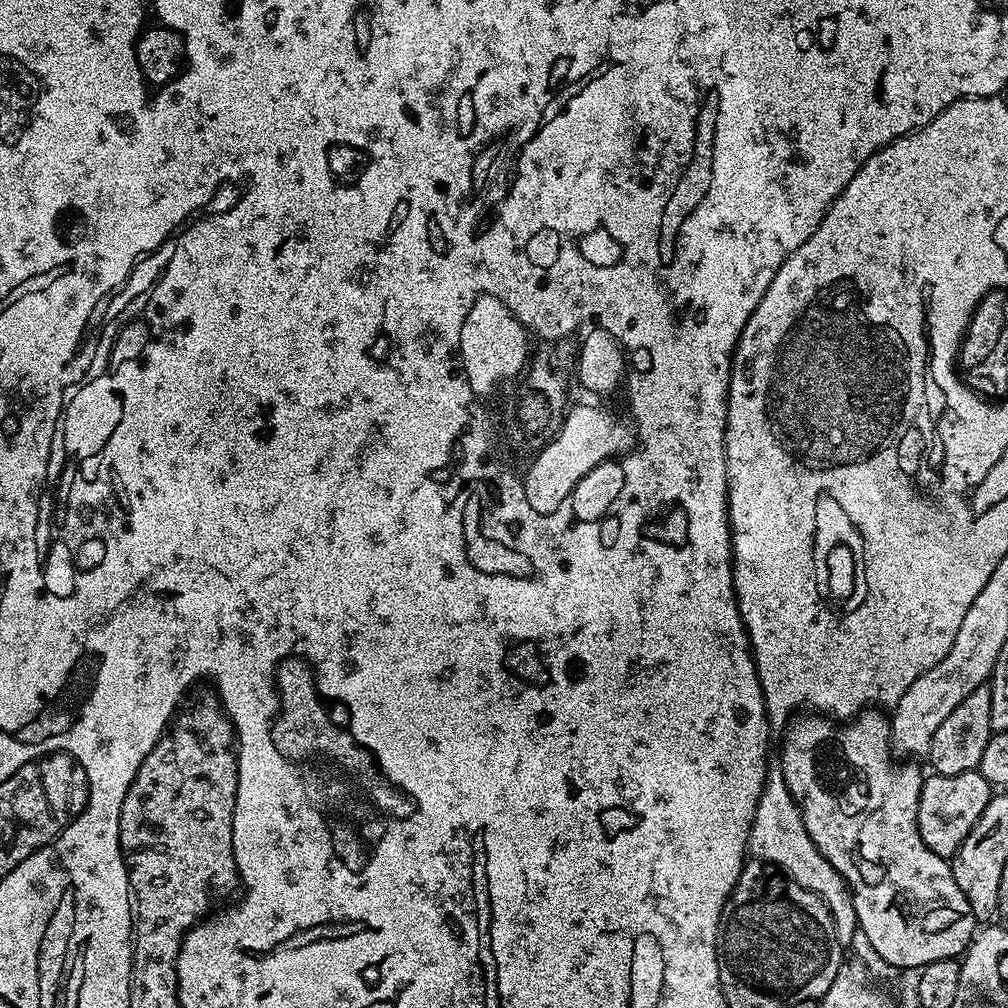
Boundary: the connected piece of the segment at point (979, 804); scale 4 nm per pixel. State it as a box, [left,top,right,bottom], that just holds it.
[918,770,993,858]

